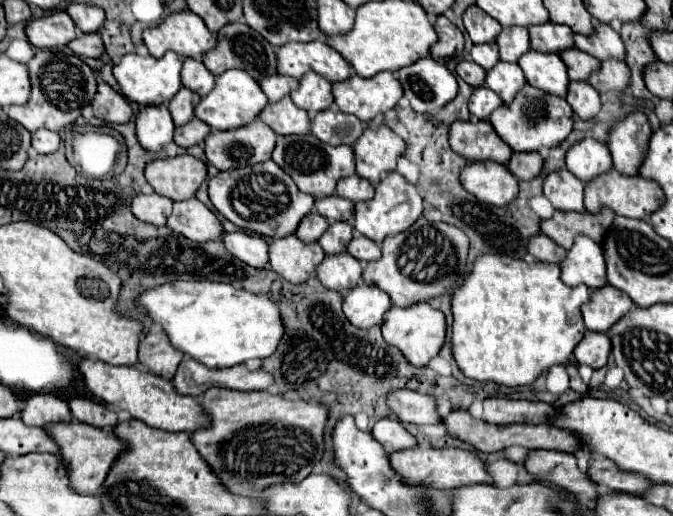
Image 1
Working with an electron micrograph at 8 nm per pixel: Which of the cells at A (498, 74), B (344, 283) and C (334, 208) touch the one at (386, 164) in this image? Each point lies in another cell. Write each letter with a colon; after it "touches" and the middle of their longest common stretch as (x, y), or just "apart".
A: apart
B: apart
C: apart

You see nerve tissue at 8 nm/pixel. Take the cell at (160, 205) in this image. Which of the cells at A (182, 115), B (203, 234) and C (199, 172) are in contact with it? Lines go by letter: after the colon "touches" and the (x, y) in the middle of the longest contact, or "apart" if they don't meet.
A: apart
B: touches (169, 214)
C: touches (162, 195)

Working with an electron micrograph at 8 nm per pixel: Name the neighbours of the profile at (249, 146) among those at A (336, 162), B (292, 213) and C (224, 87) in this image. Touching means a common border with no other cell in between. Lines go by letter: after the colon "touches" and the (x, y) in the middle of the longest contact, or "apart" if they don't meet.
A: touches (274, 146)
B: touches (245, 166)
C: touches (234, 127)

